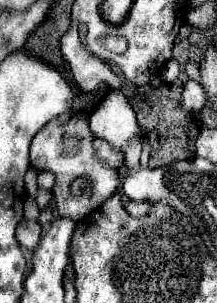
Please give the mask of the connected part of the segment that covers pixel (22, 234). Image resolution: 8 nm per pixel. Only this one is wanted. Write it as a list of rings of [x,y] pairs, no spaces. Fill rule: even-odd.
[[[23,220],[23,222],[17,226],[17,242],[19,242],[23,248],[33,250],[33,248],[39,244],[39,234],[41,234],[39,222]]]

